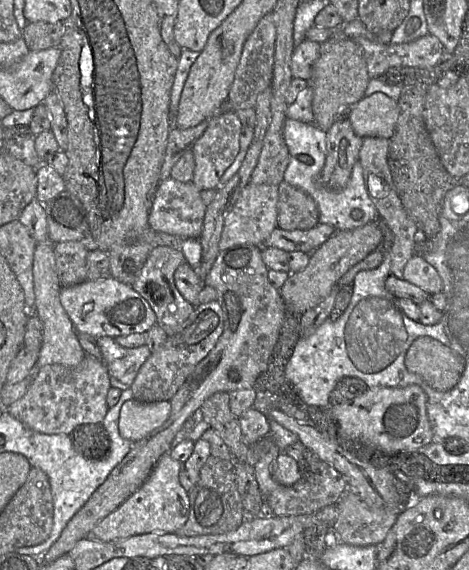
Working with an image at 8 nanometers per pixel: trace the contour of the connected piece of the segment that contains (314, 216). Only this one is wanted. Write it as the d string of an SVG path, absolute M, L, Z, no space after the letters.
M285 181L279 185L277 212L277 226L284 230L308 230L319 224L319 209L314 200Z

